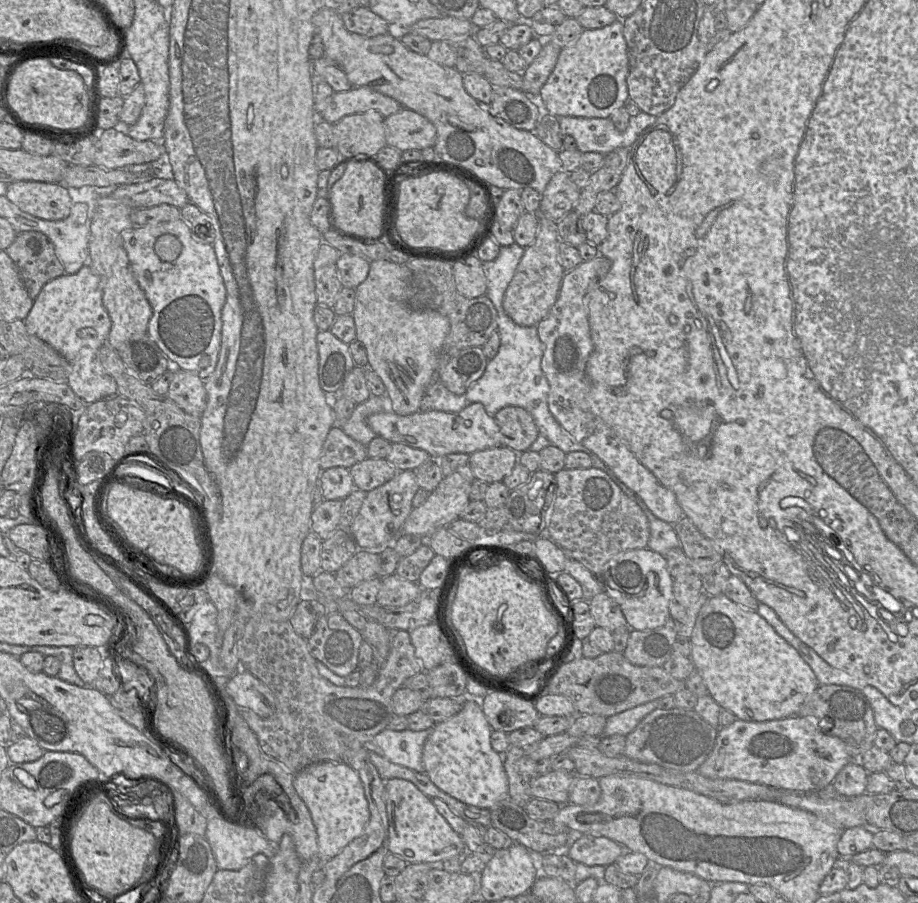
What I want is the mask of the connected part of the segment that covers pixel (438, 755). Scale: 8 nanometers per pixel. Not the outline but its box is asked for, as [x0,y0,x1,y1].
[423,697,510,809]

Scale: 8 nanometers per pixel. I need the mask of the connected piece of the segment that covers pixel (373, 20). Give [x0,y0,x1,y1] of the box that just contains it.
[341,7,388,38]

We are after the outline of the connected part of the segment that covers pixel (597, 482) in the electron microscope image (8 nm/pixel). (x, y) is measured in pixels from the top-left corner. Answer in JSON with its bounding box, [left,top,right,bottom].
[547,468,649,575]

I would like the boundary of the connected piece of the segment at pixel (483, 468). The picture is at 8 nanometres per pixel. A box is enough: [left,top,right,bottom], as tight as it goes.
[468,446,519,485]

